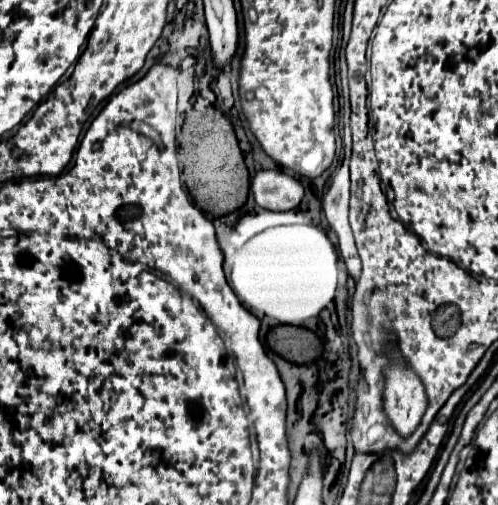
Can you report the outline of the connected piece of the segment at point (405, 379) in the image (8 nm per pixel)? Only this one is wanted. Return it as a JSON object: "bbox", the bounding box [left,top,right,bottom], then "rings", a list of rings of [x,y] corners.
{"bbox":[385,354,427,436],"rings":[[[393,354],[393,364],[385,374],[385,412],[401,436],[409,436],[425,412],[427,398],[419,378]]]}

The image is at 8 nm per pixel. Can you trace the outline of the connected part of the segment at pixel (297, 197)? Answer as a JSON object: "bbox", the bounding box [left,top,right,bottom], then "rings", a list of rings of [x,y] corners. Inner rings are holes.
{"bbox":[251,170,303,210],"rings":[[[259,170],[251,180],[255,202],[267,210],[293,210],[303,198],[303,186],[279,170]]]}

